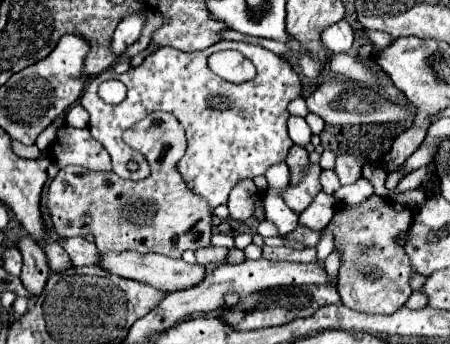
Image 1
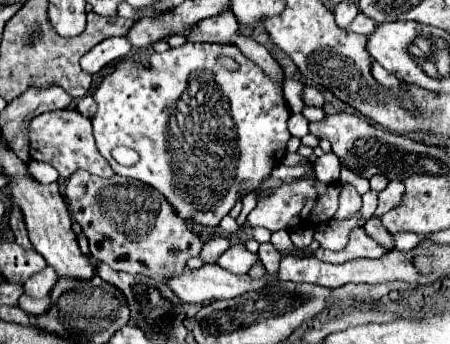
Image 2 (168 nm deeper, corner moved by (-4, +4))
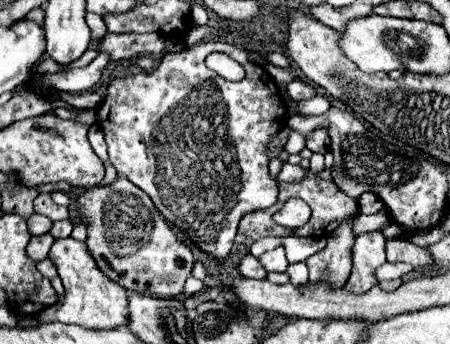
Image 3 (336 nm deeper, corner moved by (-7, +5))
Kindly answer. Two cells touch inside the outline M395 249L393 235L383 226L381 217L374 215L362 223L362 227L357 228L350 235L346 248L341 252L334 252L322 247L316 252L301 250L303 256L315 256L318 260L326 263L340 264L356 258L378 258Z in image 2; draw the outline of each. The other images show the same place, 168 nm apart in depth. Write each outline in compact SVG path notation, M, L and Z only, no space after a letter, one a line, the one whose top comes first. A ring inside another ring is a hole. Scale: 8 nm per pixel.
M374 215L362 223L363 229L366 231L366 234L373 238L375 242L378 242L382 248L385 248L386 251L392 251L395 249L395 241L393 235L386 230L386 227L383 226L383 221L381 217L376 217Z
M363 227L357 228L350 235L350 239L346 248L341 252L334 252L322 247L318 248L316 252L310 252L310 250L301 250L303 256L309 257L315 256L318 260L322 260L326 263L340 264L353 260L356 258L378 258L387 253L385 248L382 248L375 242L373 238L370 238Z

